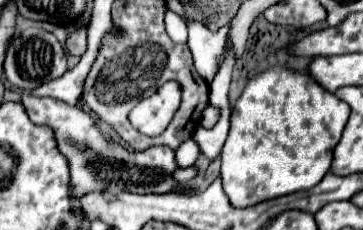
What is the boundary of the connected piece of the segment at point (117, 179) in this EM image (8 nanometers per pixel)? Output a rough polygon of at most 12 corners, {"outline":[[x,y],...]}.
{"outline":[[23,92],[69,162],[69,196],[169,194],[169,146],[129,152],[79,106]]}

